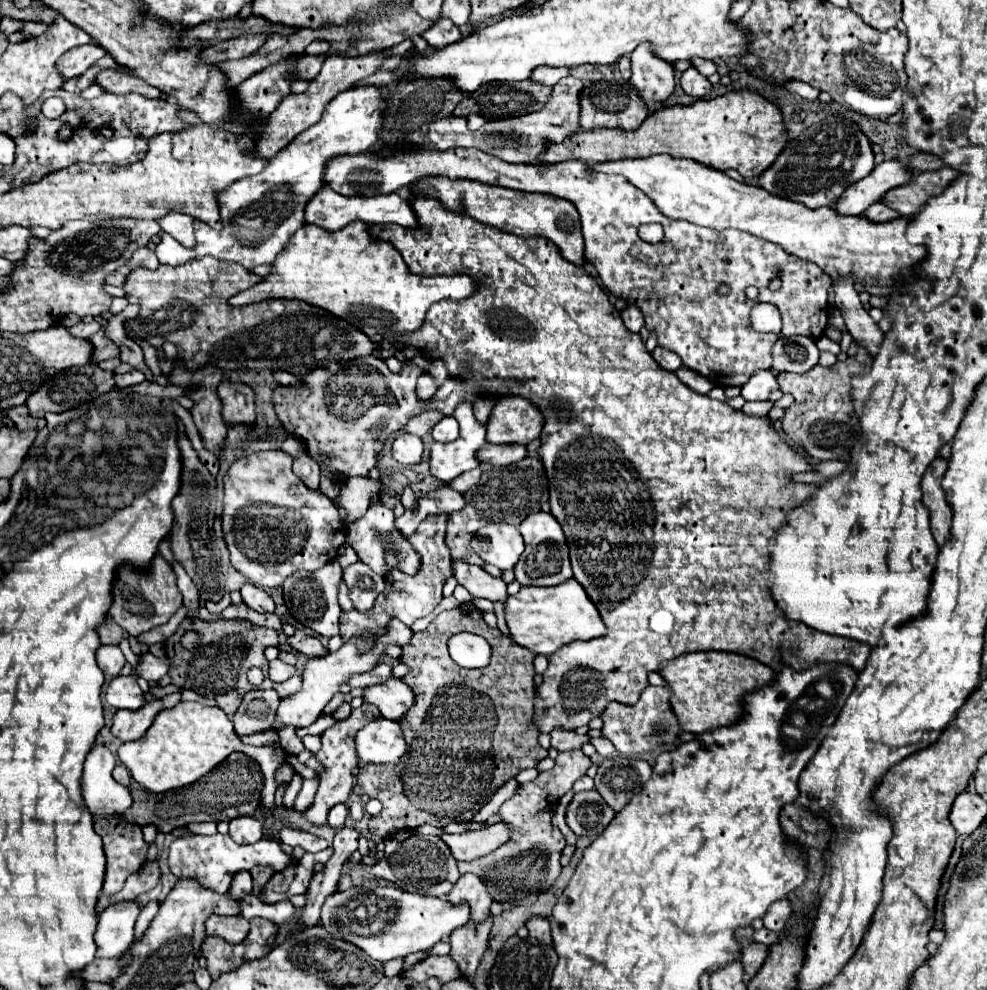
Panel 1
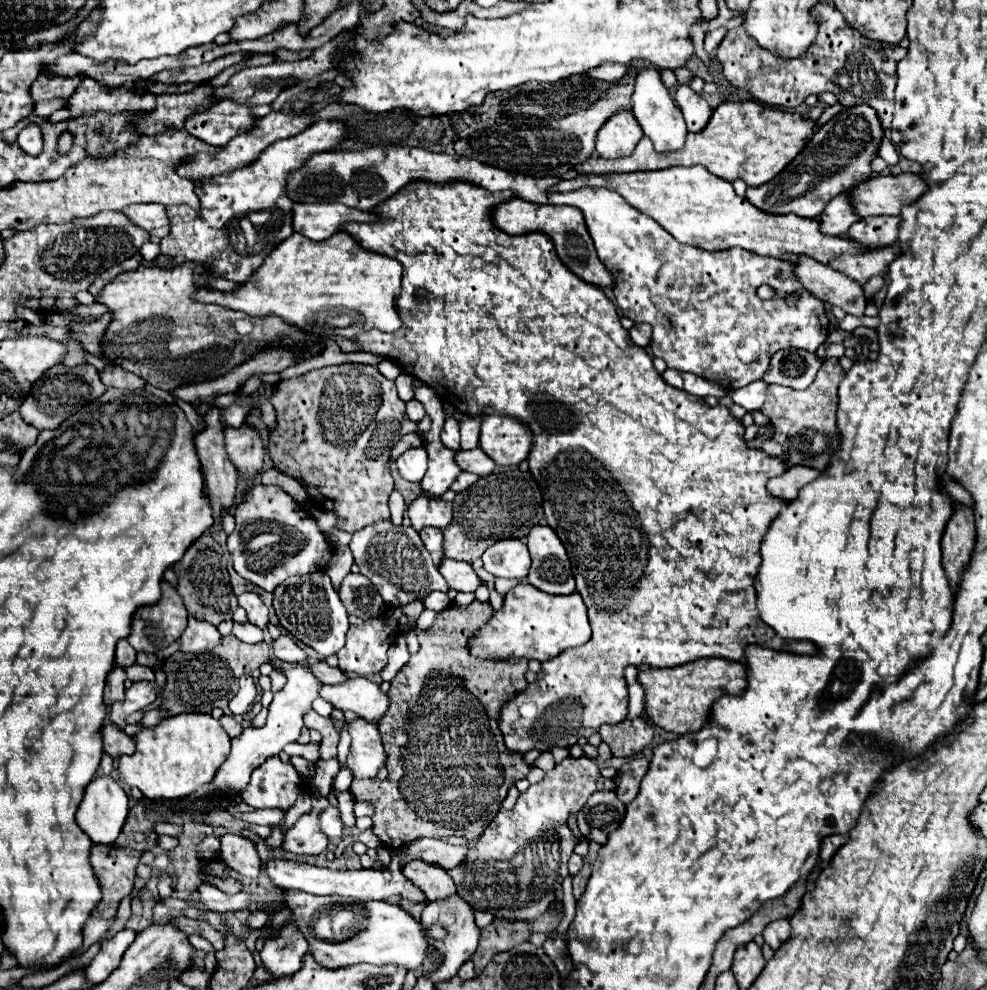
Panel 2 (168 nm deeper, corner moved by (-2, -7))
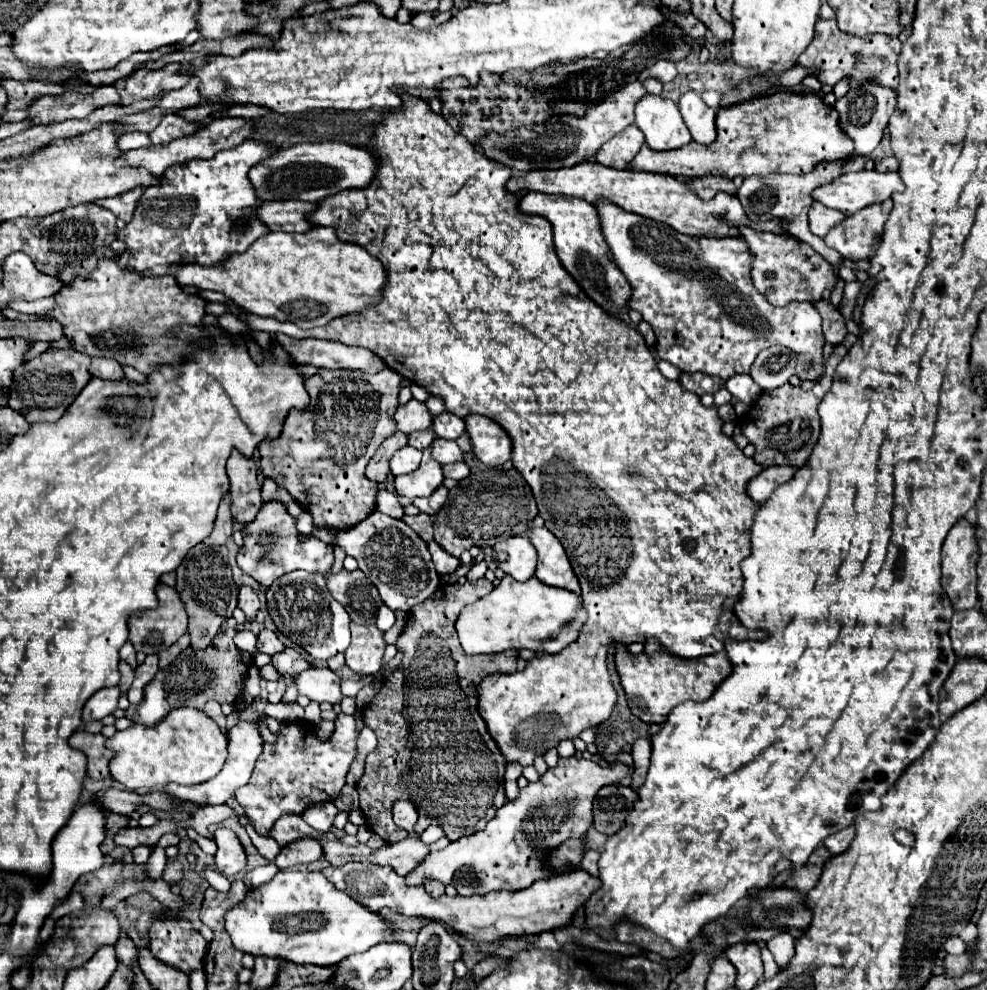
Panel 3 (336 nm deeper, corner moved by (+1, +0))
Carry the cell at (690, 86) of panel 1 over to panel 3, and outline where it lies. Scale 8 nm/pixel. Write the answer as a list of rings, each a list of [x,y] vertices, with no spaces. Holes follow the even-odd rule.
[[[695,91],[681,95],[679,109],[691,137],[701,145],[709,145],[715,139],[715,109],[711,109]]]

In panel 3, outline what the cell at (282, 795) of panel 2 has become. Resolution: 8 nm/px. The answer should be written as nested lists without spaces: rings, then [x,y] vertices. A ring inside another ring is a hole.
[[[345,713],[335,719],[335,731],[329,741],[319,741],[315,731],[309,731],[305,723],[283,721],[281,735],[275,743],[265,743],[249,783],[235,793],[245,815],[253,821],[255,831],[265,835],[279,815],[287,811],[303,813],[309,803],[333,801],[345,785],[345,775],[357,757],[357,735],[355,717]]]

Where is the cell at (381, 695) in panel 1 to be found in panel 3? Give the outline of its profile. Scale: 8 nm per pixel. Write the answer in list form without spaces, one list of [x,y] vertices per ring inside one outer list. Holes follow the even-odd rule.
[[[311,667],[293,679],[297,683],[299,693],[307,695],[311,701],[317,701],[317,703],[329,701],[331,705],[335,705],[343,699],[341,679],[331,669]]]

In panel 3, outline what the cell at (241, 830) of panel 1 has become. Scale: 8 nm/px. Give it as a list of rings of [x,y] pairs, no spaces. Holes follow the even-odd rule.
[[[217,829],[215,843],[217,843],[217,853],[215,853],[217,871],[223,873],[225,877],[241,873],[247,865],[247,855],[237,835],[231,829]]]

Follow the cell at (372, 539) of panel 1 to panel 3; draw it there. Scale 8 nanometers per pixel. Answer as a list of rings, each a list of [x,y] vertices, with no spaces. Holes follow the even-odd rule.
[[[375,509],[355,527],[339,531],[337,545],[347,555],[357,559],[359,569],[373,581],[383,603],[391,609],[409,611],[431,597],[439,587],[439,575],[431,561],[427,543],[415,535],[415,531],[403,519],[393,519]]]

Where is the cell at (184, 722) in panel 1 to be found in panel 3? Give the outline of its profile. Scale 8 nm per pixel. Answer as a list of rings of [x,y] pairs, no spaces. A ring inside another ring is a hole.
[[[193,707],[171,711],[155,727],[133,725],[117,731],[107,745],[115,749],[115,757],[109,763],[111,777],[129,791],[137,787],[161,789],[169,783],[197,785],[215,777],[227,759],[227,739],[223,731],[211,717]]]

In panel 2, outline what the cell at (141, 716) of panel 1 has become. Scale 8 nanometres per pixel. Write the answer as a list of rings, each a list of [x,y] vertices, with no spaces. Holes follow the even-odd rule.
[[[102,724],[100,732],[102,732],[102,742],[104,742],[104,752],[110,754],[112,758],[120,758],[124,754],[134,754],[136,752],[132,736],[126,736],[116,726]]]

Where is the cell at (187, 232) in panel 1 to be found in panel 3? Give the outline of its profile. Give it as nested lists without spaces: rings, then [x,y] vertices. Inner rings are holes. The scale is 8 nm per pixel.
[[[133,189],[131,193],[125,193],[125,195],[119,195],[119,197],[113,197],[113,199],[103,199],[103,201],[97,201],[97,203],[101,207],[109,209],[111,213],[115,213],[123,223],[129,223],[133,219],[133,213],[135,213],[135,207],[139,205],[141,195],[143,195],[141,189]]]

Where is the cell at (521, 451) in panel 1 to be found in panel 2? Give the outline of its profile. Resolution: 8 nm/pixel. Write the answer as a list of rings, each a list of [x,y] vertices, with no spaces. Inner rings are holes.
[[[480,448],[458,450],[456,460],[458,460],[462,470],[478,474],[478,476],[488,476],[488,474],[492,474],[496,470],[496,464]]]

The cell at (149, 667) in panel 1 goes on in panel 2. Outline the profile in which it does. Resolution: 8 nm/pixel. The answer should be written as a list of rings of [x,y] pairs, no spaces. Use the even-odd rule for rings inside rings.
[[[134,664],[130,668],[126,668],[126,676],[130,682],[140,682],[140,680],[152,680],[154,678],[154,672],[146,666],[140,666],[140,664]]]

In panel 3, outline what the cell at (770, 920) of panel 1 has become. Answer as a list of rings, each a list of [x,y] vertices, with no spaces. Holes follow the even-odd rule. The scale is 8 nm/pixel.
[[[779,933],[767,941],[767,949],[773,953],[779,969],[783,969],[783,965],[791,959],[791,953],[795,953],[793,943],[795,939],[791,937],[791,933]]]

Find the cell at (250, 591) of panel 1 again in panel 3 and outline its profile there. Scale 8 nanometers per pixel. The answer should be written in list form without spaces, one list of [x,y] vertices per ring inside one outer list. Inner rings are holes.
[[[241,587],[239,589],[239,607],[247,615],[249,621],[255,621],[255,615],[259,611],[259,597],[251,587]]]

